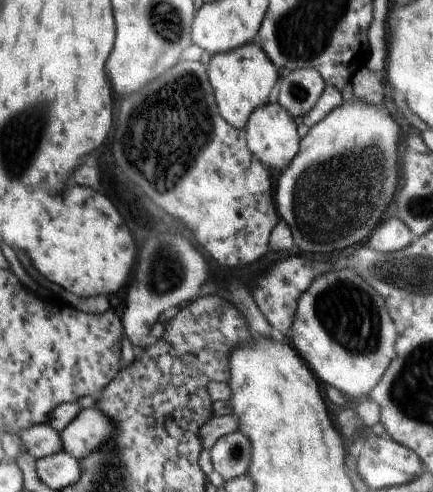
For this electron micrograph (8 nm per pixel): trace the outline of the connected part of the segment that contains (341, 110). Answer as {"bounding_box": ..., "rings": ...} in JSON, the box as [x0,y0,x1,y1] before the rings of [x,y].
{"bounding_box":[274,99,403,253],"rings":[[[353,99],[351,102],[342,103],[339,107],[331,110],[321,121],[318,121],[313,127],[309,128],[309,131],[305,137],[300,139],[300,146],[297,155],[289,162],[287,167],[284,167],[278,176],[274,184],[274,204],[276,205],[280,219],[287,222],[297,245],[303,249],[303,251],[311,251],[311,253],[331,253],[335,249],[345,249],[349,245],[355,245],[355,243],[364,242],[369,237],[370,233],[379,225],[379,219],[381,219],[381,213],[385,209],[393,204],[394,195],[398,189],[398,179],[401,171],[400,153],[403,149],[403,135],[399,133],[399,126],[395,122],[389,113],[382,114],[381,110],[378,110],[375,106],[366,104],[365,102],[359,102]]]}

